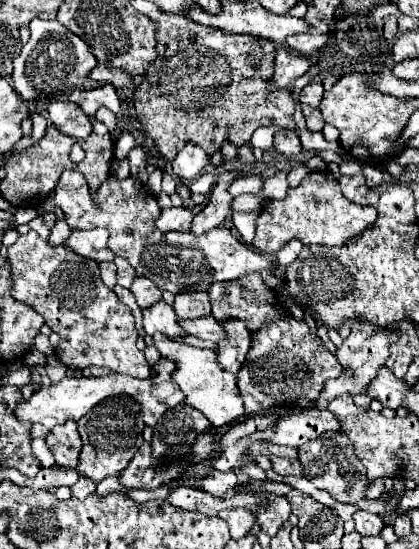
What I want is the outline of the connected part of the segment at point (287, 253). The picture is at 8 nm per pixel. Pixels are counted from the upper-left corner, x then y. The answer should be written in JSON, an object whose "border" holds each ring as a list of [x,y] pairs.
{"border":[[[292,240],[290,244],[286,244],[286,246],[278,252],[278,264],[280,264],[280,266],[292,264],[292,262],[296,260],[300,248],[302,248],[302,242],[296,242],[296,240]]]}

